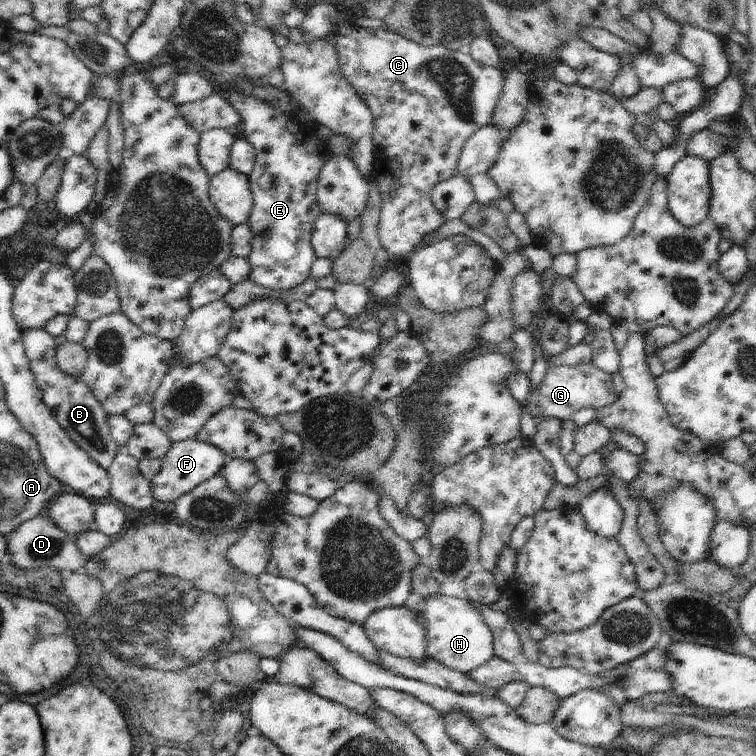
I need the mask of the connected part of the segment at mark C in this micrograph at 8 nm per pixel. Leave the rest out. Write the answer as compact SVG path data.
M351 21L340 22L333 34L333 45L339 56L339 65L344 78L356 89L356 92L363 98L366 106L371 110L373 116L373 145L374 145L374 164L376 170L373 173L373 180L386 180L390 184L390 190L382 192L382 210L379 216L378 238L379 245L387 250L393 257L407 258L415 250L415 246L423 239L425 235L436 230L445 223L439 210L436 210L432 200L433 188L441 182L454 176L458 159L461 156L461 150L465 142L479 129L489 124L492 118L494 107L502 96L502 89L505 83L506 73L497 67L487 67L473 60L467 51L456 52L448 50L445 46L425 47L410 39L404 38L397 32L390 31L388 28L373 29L369 27L360 27Z

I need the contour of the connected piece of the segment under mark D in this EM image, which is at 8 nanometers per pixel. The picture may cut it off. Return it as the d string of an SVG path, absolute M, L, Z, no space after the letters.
M47 505L38 516L23 522L6 536L7 556L10 556L10 562L14 566L21 569L34 571L51 567L63 573L71 574L78 568L84 567L88 558L77 547L77 535L69 535L52 522L48 515L49 506Z

